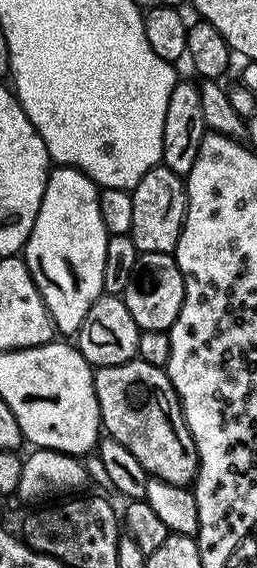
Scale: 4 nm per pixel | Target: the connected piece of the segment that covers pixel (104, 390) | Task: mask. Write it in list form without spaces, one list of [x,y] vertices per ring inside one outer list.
[[[137,358],[118,366],[96,368],[92,381],[103,431],[111,439],[122,442],[122,446],[138,458],[142,470],[146,470],[151,479],[170,482],[174,486],[191,485],[200,459],[167,371]]]

